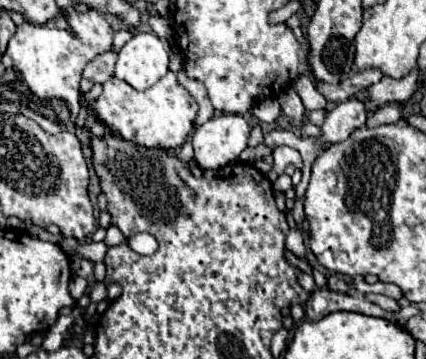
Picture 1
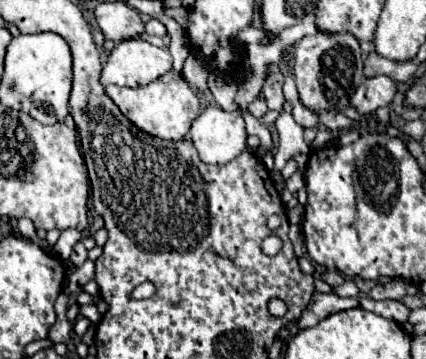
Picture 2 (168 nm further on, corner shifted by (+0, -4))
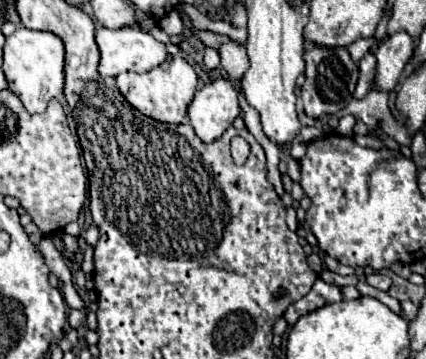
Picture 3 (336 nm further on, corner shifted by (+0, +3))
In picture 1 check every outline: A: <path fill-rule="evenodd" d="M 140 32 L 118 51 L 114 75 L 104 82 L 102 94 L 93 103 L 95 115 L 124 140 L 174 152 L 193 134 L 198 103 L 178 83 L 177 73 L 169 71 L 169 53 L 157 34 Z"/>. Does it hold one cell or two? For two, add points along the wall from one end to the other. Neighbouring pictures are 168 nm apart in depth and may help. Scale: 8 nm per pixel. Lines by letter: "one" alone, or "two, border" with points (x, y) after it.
A: two, border (169, 71), (152, 85), (141, 90), (135, 89), (129, 83), (113, 75)

